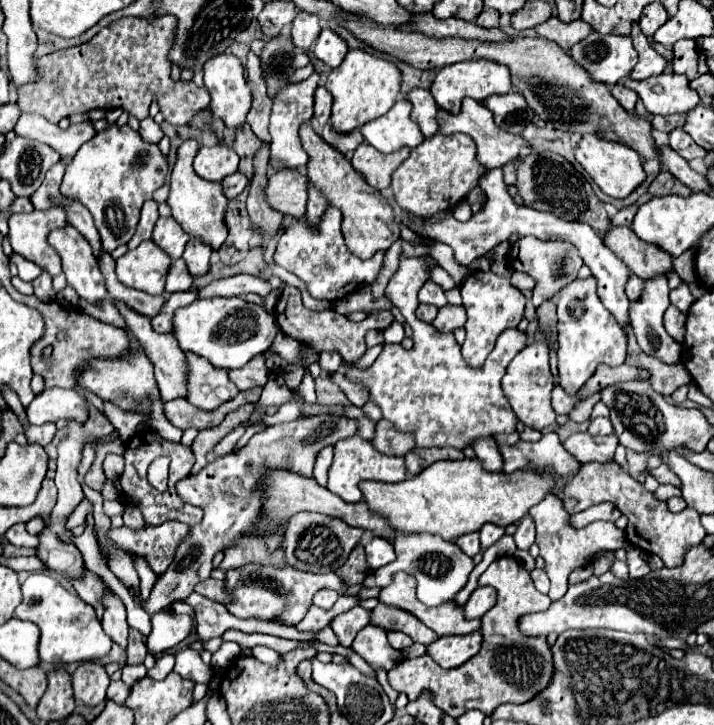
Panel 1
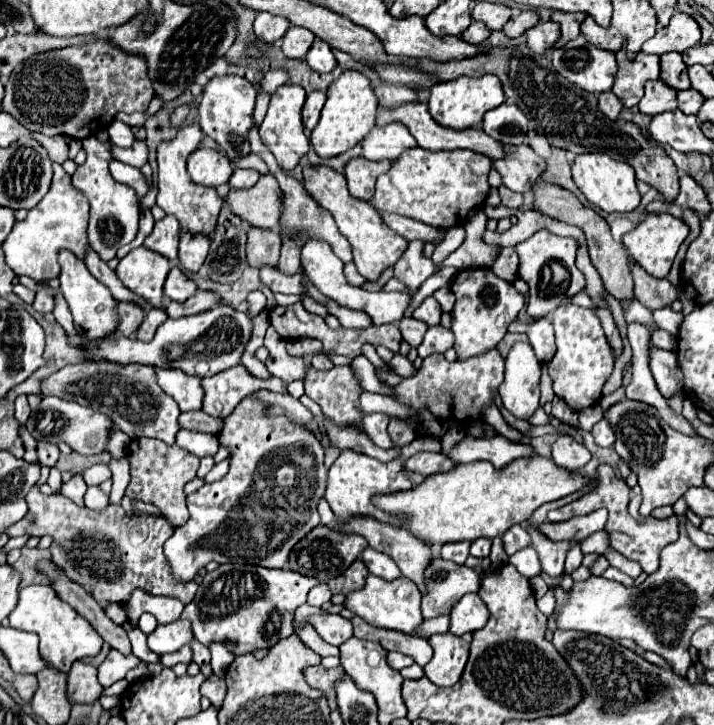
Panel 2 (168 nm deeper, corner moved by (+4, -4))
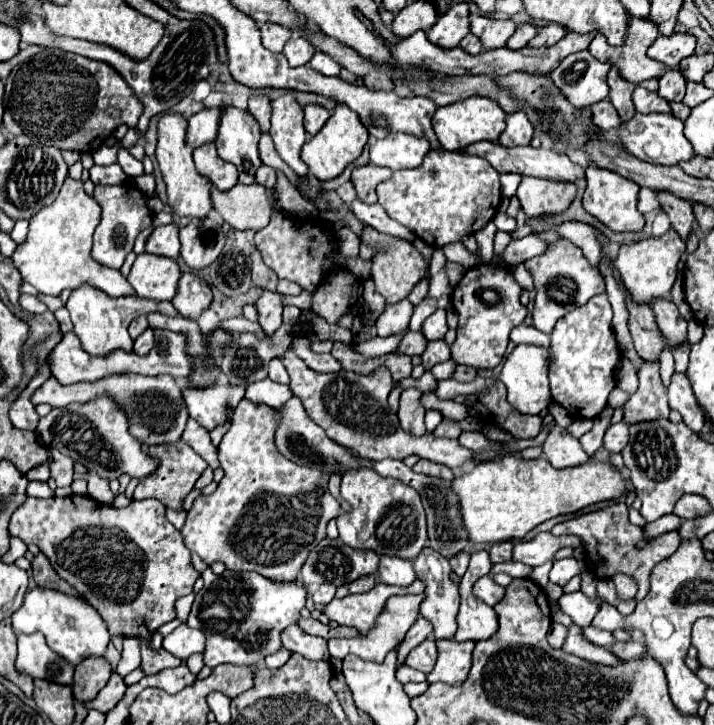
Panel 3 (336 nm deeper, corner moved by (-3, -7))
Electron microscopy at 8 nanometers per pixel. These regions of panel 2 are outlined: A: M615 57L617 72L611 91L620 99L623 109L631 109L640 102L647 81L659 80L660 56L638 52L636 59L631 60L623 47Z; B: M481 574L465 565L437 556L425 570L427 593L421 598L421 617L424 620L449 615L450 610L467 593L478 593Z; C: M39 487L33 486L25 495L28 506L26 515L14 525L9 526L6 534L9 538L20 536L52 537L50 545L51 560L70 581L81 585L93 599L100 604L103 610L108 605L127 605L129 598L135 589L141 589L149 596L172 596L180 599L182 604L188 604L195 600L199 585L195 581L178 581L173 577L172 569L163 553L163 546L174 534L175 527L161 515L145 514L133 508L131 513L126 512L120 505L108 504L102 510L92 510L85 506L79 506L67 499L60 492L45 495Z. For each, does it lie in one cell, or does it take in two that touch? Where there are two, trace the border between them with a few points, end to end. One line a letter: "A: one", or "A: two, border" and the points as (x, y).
A: one
B: one
C: one

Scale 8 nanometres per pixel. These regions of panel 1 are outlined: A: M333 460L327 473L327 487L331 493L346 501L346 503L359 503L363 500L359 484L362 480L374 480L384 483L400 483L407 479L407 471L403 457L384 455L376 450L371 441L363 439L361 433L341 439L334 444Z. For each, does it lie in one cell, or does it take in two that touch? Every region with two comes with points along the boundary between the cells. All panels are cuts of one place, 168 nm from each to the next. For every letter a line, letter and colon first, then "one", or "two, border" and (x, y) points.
A: one

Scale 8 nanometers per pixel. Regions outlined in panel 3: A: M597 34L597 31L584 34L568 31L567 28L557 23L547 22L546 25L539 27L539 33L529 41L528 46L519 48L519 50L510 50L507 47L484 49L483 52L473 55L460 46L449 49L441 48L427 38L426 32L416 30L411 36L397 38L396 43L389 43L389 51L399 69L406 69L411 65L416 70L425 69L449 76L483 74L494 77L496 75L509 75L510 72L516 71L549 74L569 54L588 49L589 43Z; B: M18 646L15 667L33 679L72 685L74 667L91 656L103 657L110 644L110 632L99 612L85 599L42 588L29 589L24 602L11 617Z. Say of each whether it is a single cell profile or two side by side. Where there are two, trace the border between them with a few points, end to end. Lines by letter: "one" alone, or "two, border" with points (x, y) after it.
A: two, border (568, 31), (550, 46), (528, 46)
B: two, border (17, 635), (19, 633), (39, 632), (48, 647), (74, 666)

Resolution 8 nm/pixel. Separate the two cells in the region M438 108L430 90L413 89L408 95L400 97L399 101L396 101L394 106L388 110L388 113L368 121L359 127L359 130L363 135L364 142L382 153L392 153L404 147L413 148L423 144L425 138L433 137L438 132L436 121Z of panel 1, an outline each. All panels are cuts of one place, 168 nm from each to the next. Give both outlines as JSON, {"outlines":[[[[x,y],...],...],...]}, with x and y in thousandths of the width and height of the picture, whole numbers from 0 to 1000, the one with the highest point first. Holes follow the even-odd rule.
{"outlines":[[[[578,123],[566,135],[577,142],[576,164],[583,168],[594,190],[606,189],[613,182],[611,159],[615,148],[605,127]]],[[[560,134],[543,156],[503,175],[510,196],[535,211],[549,211],[566,203],[578,204],[592,199],[594,186],[576,164],[576,154],[577,142]]]]}

